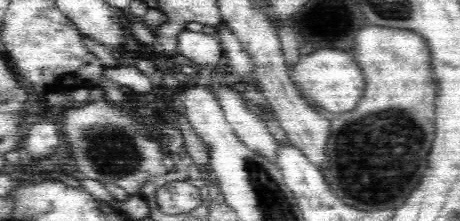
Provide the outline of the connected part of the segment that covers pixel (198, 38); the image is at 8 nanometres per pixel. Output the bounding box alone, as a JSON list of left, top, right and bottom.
[178,29,224,68]

